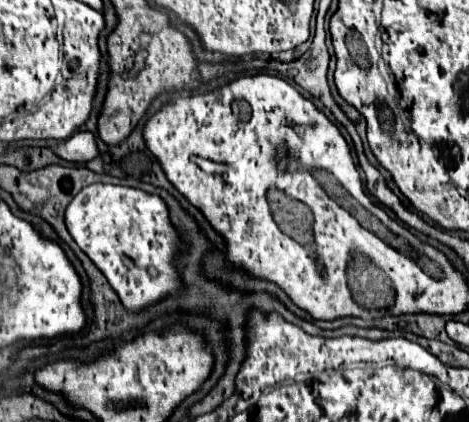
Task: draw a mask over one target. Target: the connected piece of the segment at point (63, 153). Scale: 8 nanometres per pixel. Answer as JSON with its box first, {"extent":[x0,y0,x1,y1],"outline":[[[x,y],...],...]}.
{"extent":[53,132,99,162],"outline":[[[89,132],[73,134],[71,138],[61,142],[59,146],[55,146],[53,152],[67,162],[89,162],[99,154],[97,144],[95,144],[95,136]]]}

